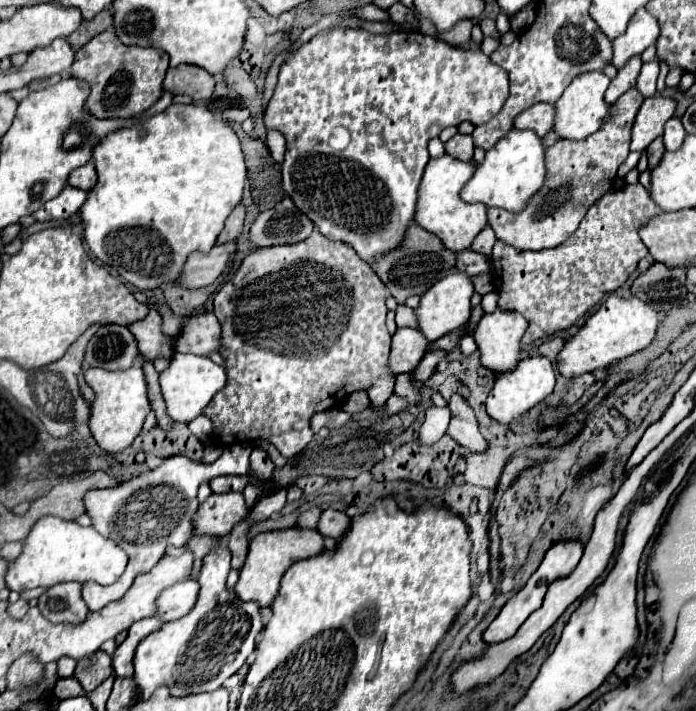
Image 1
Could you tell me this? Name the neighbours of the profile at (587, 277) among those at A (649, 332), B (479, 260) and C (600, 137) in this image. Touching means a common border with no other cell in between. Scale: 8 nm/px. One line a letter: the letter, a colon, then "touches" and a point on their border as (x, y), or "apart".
A: touches (608, 295)
B: touches (491, 265)
C: touches (562, 241)

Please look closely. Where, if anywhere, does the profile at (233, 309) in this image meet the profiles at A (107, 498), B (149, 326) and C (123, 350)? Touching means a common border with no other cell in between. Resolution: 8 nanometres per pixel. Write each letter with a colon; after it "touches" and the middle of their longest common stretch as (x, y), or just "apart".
A: touches (236, 443)
B: apart
C: apart

